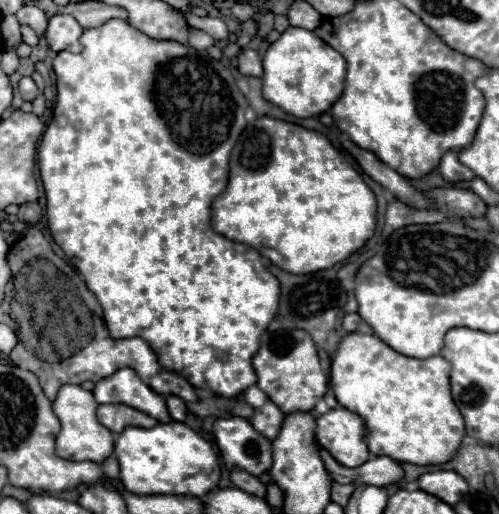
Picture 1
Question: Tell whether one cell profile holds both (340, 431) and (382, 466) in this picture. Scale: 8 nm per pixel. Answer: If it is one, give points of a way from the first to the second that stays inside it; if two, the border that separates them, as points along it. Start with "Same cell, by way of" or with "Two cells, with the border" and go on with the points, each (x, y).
Two cells, with the border (321, 450), (326, 449), (337, 463), (342, 464), (346, 468), (360, 467), (364, 462), (371, 459), (372, 456)

